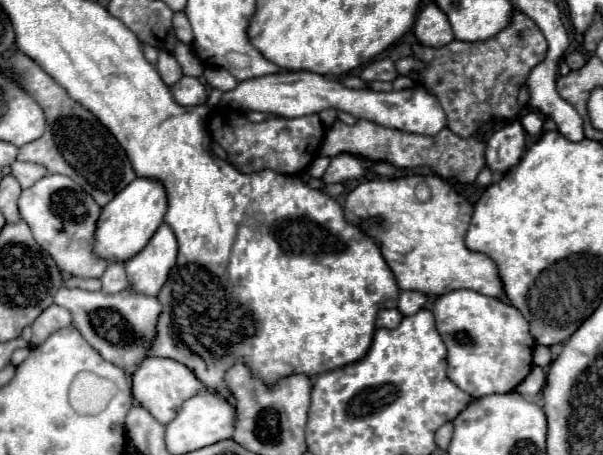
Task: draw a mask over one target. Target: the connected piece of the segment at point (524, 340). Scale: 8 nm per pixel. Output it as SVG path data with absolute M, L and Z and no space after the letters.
M452 290L434 300L436 330L448 348L448 378L472 398L512 392L532 368L534 340L522 314L500 298Z

